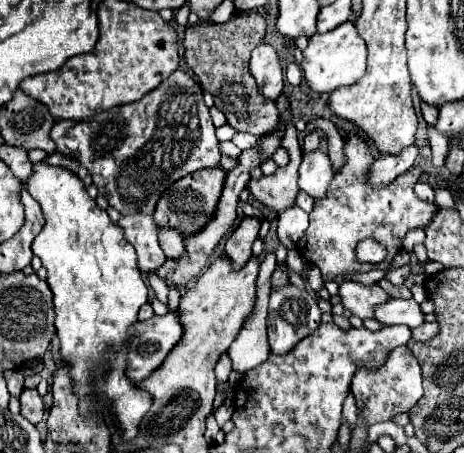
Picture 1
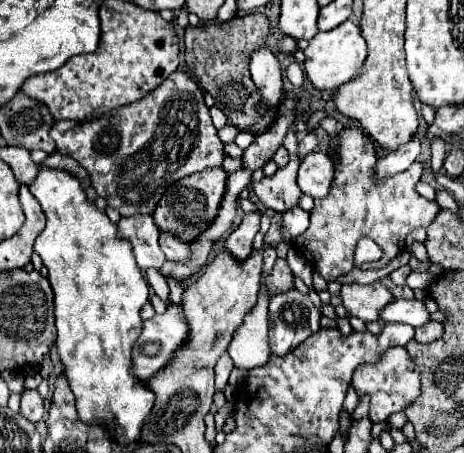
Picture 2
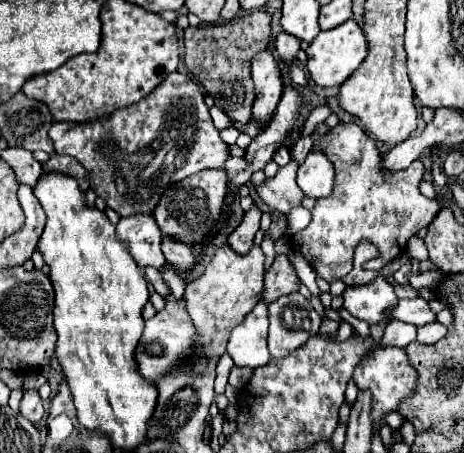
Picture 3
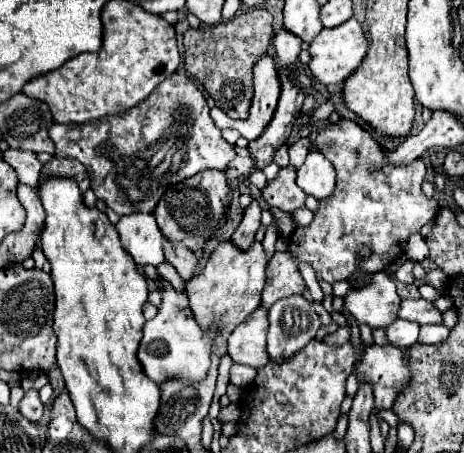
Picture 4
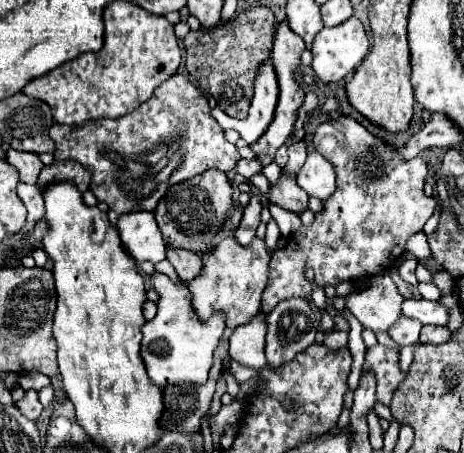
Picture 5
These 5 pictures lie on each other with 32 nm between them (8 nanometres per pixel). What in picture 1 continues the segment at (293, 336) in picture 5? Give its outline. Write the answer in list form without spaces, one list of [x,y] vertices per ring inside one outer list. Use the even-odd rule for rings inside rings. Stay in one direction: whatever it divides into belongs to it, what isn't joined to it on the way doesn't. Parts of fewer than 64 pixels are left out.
[[[294,284],[276,286],[270,292],[270,310],[268,310],[268,342],[272,352],[284,354],[290,352],[302,336],[308,336],[312,330],[320,326],[320,308],[308,290],[302,290]]]

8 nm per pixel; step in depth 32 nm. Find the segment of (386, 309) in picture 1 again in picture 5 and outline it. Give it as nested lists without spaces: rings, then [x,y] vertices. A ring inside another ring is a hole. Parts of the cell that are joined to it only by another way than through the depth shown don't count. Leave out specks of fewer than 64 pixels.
[[[404,300],[402,304],[402,316],[414,318],[422,324],[434,324],[434,326],[446,326],[448,322],[448,308],[440,306],[438,302],[430,300]]]

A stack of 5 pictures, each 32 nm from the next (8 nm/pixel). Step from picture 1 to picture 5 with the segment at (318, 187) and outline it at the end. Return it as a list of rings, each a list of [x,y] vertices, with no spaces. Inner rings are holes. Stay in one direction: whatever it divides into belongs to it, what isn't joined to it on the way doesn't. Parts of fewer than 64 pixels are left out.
[[[312,150],[308,152],[304,166],[296,174],[296,182],[302,190],[308,192],[308,196],[326,200],[336,188],[336,174],[332,164],[322,154]]]

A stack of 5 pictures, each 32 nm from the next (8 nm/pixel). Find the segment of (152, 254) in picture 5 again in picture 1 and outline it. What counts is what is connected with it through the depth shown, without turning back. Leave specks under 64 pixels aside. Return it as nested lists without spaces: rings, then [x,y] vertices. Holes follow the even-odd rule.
[[[134,214],[132,216],[120,216],[118,226],[124,230],[124,240],[134,246],[134,250],[138,254],[138,270],[142,274],[154,272],[164,264],[166,256],[164,256],[164,252],[162,252],[162,248],[158,244],[158,226],[152,220],[152,216],[134,216]]]

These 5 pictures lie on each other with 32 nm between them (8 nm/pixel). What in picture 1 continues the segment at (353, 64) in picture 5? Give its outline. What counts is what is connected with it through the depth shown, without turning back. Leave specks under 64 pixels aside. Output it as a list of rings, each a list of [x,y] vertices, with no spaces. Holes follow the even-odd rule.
[[[344,22],[332,32],[314,34],[308,42],[308,48],[302,52],[300,70],[306,86],[318,94],[332,92],[340,86],[356,84],[366,72],[366,44],[358,36],[356,26],[352,22]]]

